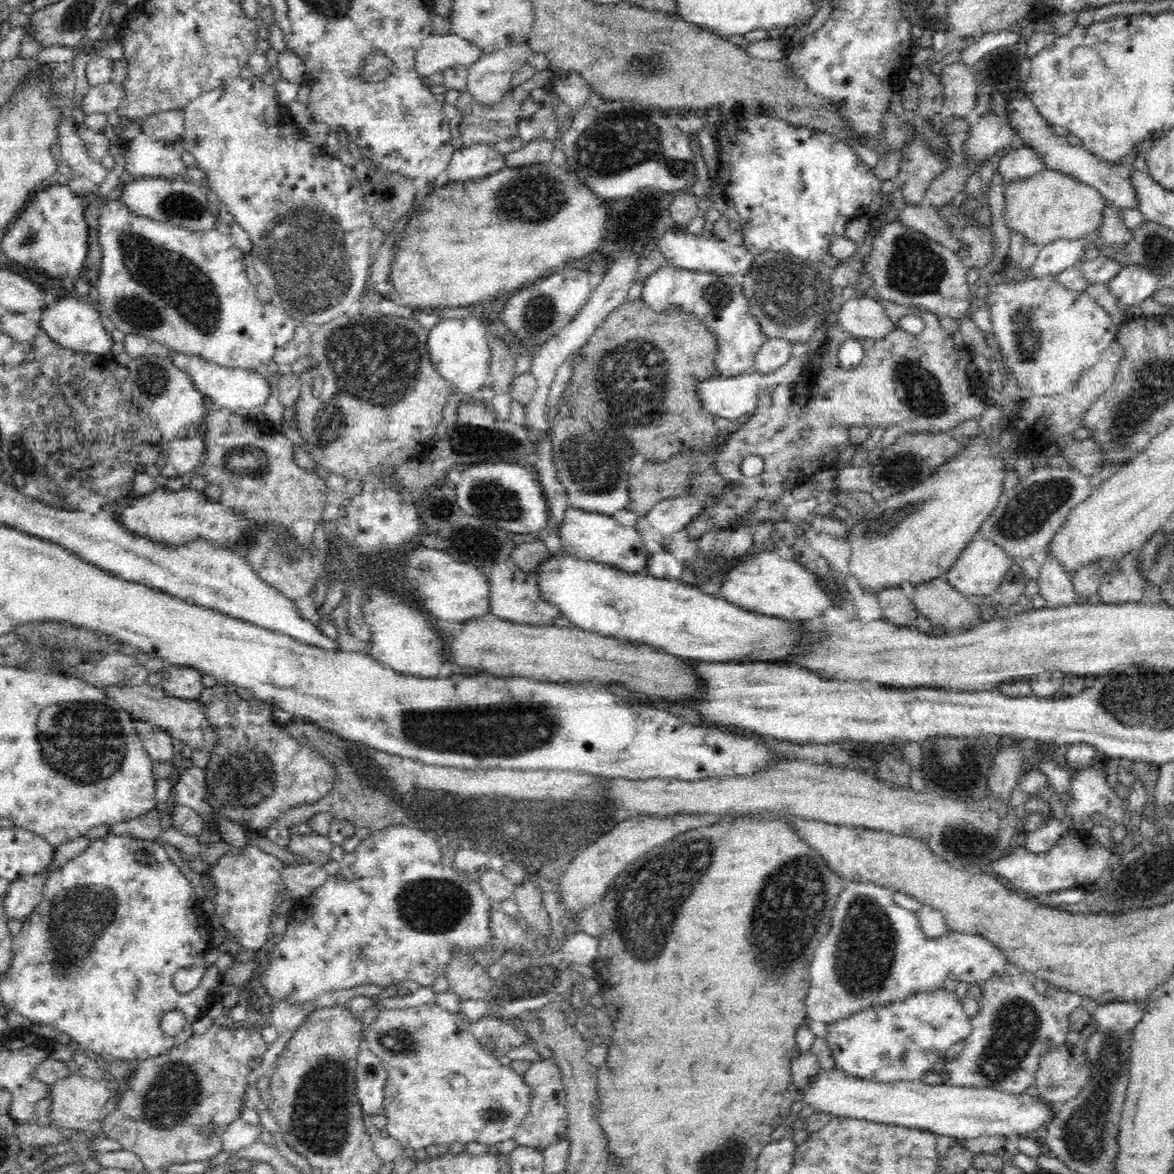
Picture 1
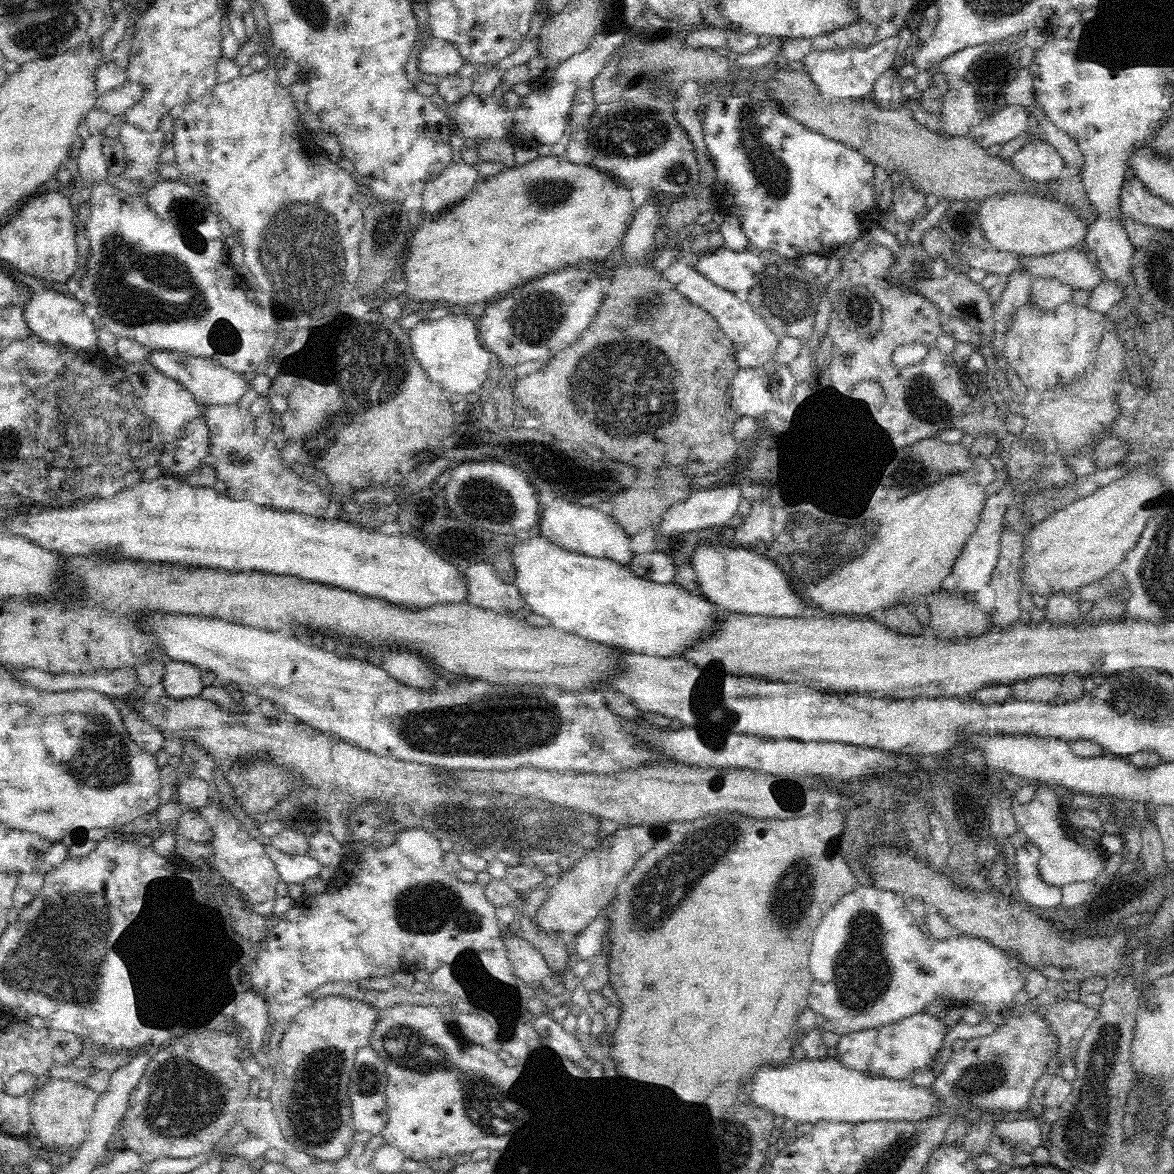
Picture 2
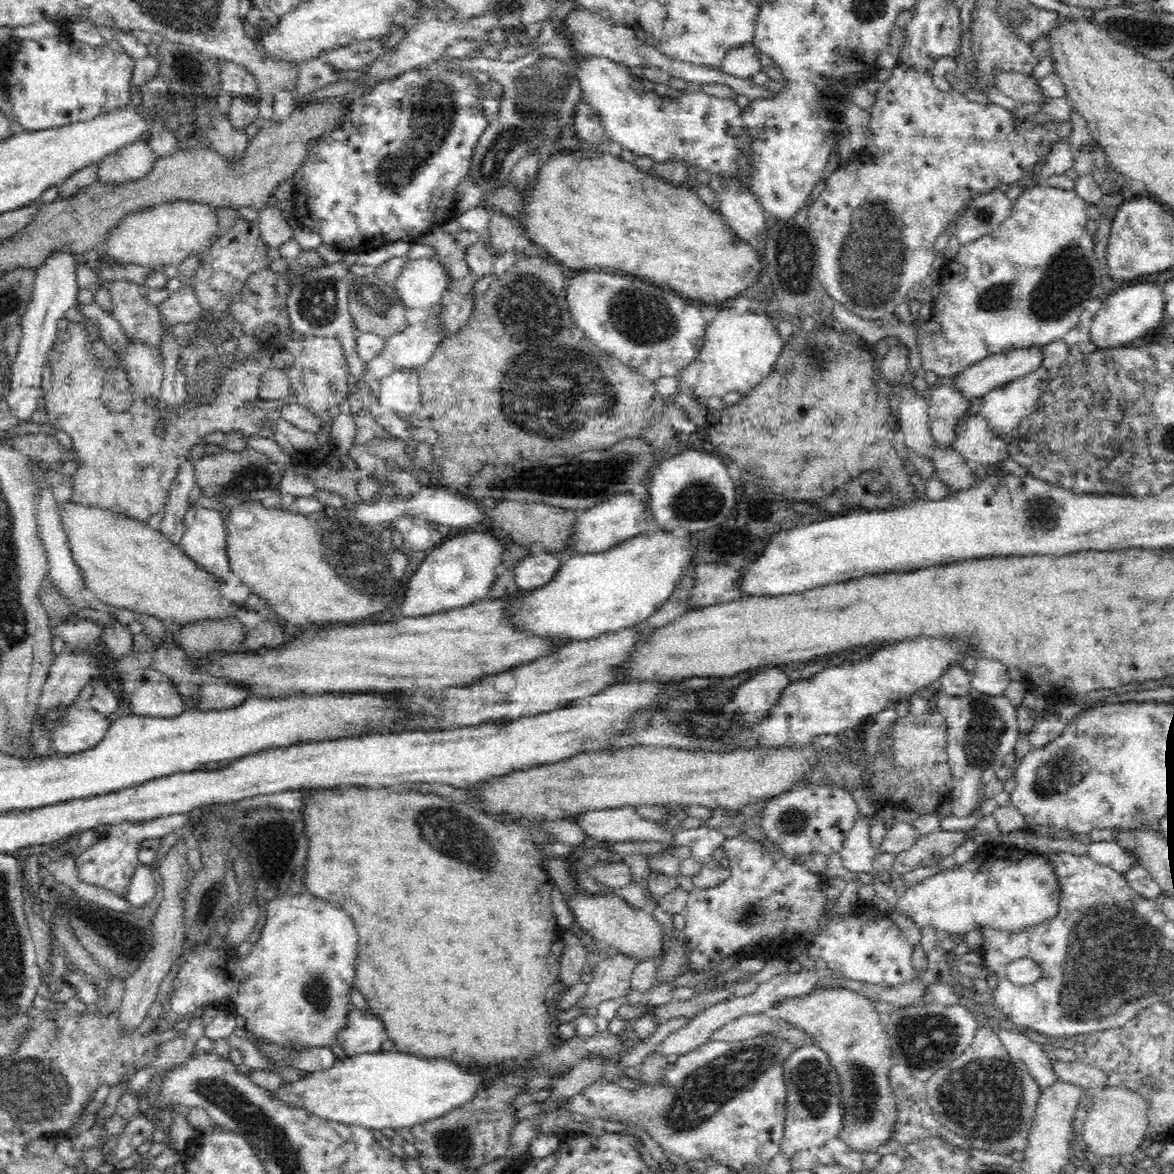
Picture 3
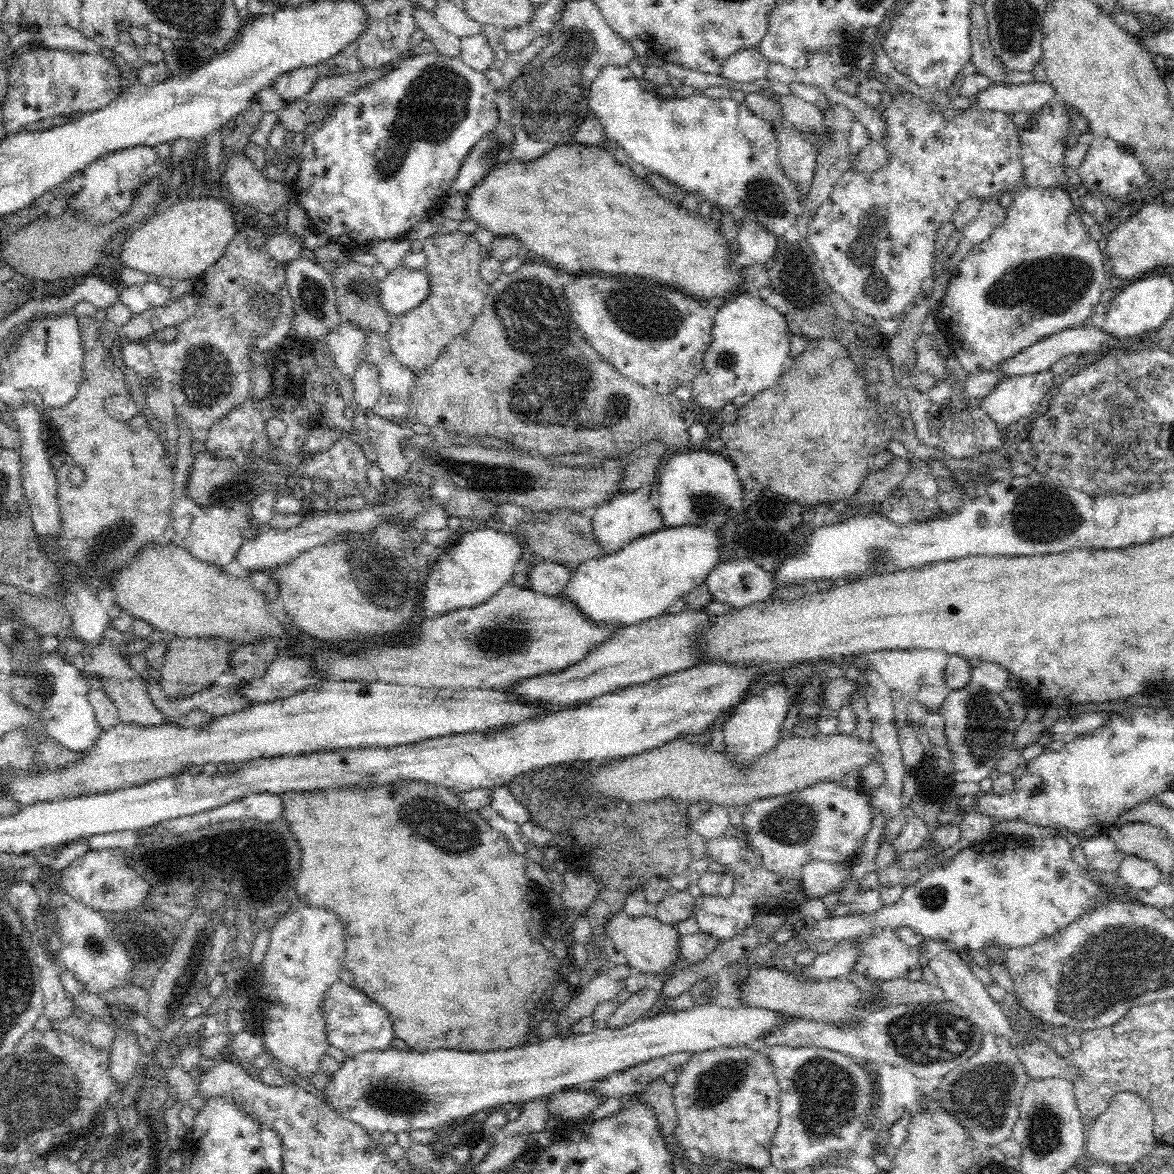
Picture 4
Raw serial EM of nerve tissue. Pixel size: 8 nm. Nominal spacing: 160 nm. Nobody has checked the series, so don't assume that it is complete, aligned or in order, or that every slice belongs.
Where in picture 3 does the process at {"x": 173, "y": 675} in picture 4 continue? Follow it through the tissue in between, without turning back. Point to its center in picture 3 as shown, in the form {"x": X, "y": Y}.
{"x": 206, "y": 635}

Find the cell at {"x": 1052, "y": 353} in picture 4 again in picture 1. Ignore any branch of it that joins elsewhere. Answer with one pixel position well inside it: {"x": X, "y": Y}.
{"x": 233, "y": 389}

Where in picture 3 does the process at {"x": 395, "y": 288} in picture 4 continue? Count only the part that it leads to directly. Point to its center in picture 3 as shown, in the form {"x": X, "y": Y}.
{"x": 424, "y": 283}

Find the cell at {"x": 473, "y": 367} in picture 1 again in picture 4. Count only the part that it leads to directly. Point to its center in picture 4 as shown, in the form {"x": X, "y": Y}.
{"x": 748, "y": 348}

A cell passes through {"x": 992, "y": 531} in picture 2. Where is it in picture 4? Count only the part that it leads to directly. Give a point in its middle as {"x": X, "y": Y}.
{"x": 215, "y": 534}

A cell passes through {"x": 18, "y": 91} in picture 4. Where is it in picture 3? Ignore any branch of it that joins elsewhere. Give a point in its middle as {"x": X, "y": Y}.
{"x": 53, "y": 82}

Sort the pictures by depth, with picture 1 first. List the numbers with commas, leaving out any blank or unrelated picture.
1, 2, 3, 4

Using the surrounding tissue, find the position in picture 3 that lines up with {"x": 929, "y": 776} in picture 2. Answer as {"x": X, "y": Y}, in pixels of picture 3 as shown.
{"x": 244, "y": 776}

